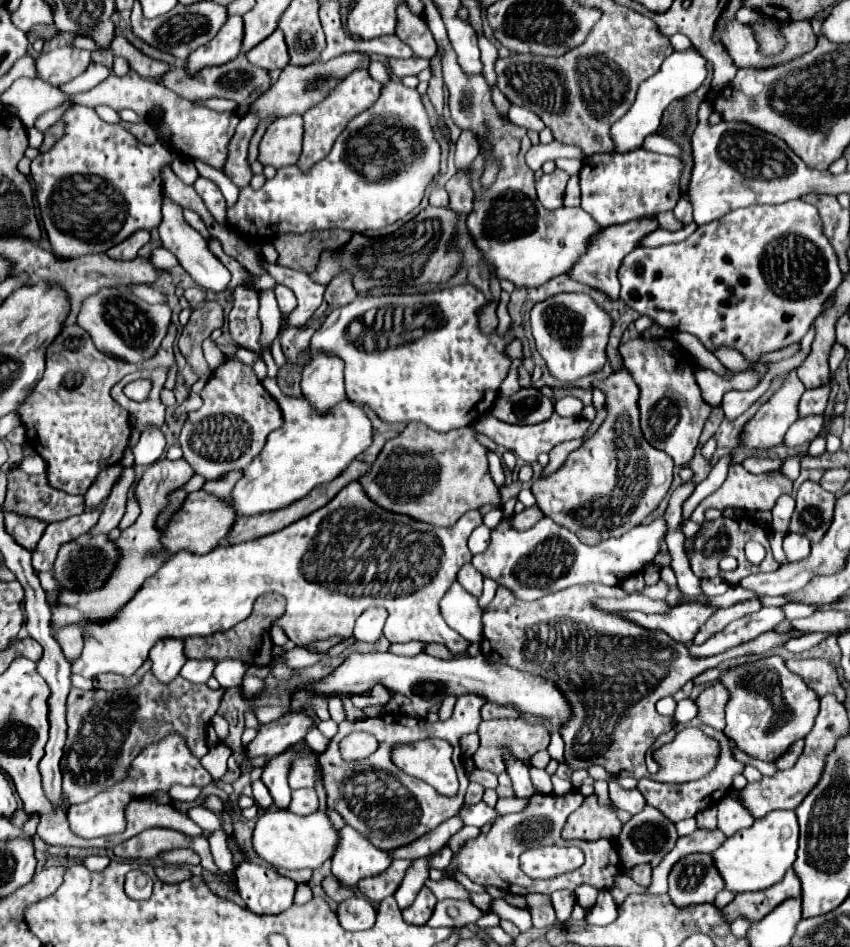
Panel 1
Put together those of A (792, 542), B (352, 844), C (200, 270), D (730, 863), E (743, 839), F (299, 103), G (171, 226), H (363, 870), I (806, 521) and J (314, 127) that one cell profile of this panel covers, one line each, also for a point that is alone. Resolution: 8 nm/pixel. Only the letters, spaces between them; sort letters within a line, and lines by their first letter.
A
B H
C G
D E
F
I
J

